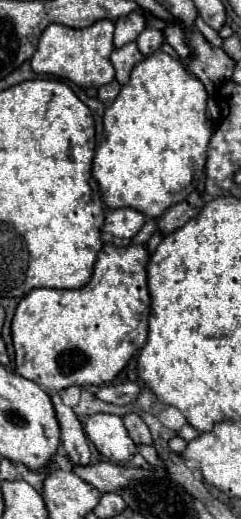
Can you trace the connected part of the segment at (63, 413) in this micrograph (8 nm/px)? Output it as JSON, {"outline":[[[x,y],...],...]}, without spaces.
{"outline":[[[53,395],[51,397],[51,403],[55,407],[55,413],[57,413],[57,421],[59,421],[59,427],[61,427],[61,443],[69,455],[69,459],[73,463],[79,463],[79,465],[87,465],[89,463],[89,447],[87,447],[87,437],[83,433],[83,427],[77,419],[77,415],[73,413],[71,407],[63,405],[61,397],[59,395]]]}

